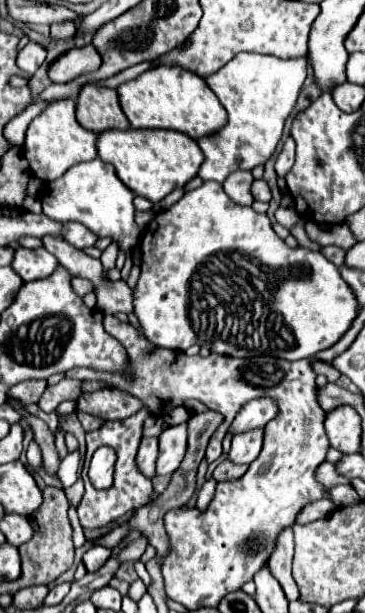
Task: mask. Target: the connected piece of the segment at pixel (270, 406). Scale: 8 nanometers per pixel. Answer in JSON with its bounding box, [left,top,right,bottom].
[230,398,278,434]

